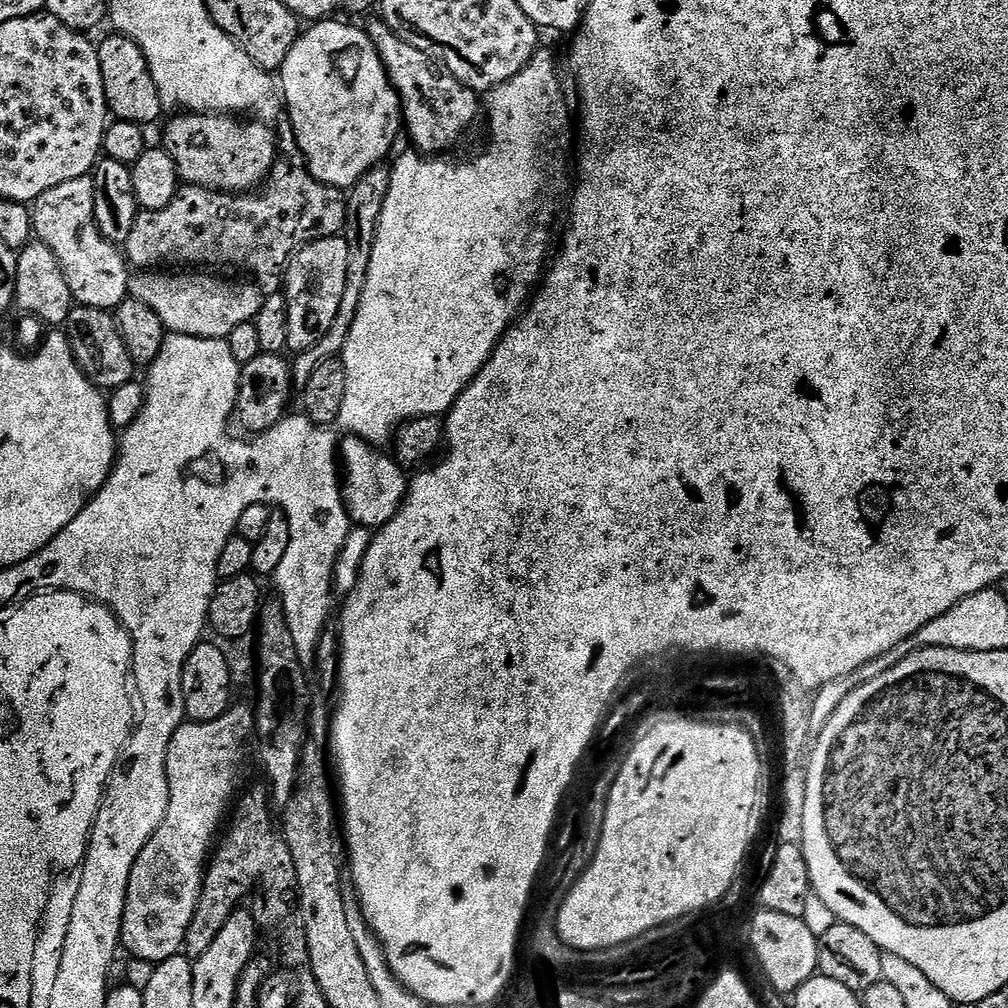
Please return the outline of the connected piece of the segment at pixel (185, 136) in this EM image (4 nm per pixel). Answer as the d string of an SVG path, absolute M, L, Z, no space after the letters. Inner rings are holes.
M176 114L164 128L163 151L172 157L176 164L176 175L185 185L194 188L210 188L214 192L248 194L267 181L277 163L276 140L278 136L264 124L239 124L239 119L231 115L215 114Z

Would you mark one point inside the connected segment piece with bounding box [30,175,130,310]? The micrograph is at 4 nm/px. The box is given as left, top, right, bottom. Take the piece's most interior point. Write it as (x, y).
(98, 274)

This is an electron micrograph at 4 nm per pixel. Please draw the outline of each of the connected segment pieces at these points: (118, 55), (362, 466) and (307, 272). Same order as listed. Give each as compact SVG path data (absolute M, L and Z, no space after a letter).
M119 34L111 35L104 41L99 41L96 49L108 111L116 120L149 126L148 124L154 123L159 118L162 105L158 90L154 86L154 78L148 70L148 63L140 48L137 48L131 40Z
M355 434L341 439L340 456L346 462L342 491L345 508L353 525L367 530L384 527L396 516L397 510L407 496L408 476L405 469L393 457L382 456L373 445Z
M325 238L305 244L293 252L283 273L282 295L288 309L288 348L299 354L314 347L338 318L342 294L348 277L348 242L344 238Z

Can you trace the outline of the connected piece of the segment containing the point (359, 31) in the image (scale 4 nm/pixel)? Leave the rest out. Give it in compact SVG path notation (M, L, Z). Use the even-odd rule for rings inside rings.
M325 18L311 26L305 27L300 36L294 42L290 54L286 54L286 62L278 69L278 84L284 87L284 104L288 107L287 123L292 126L292 136L296 144L300 147L300 152L304 155L303 163L306 165L308 173L318 182L330 185L331 188L350 190L358 183L362 177L372 168L377 167L388 156L388 151L392 148L392 143L396 140L396 131L402 128L402 113L400 111L400 96L392 88L392 83L388 77L387 70L384 69L382 58L374 46L374 42L368 37L367 31L363 27L355 28L352 24L339 24L336 18Z

